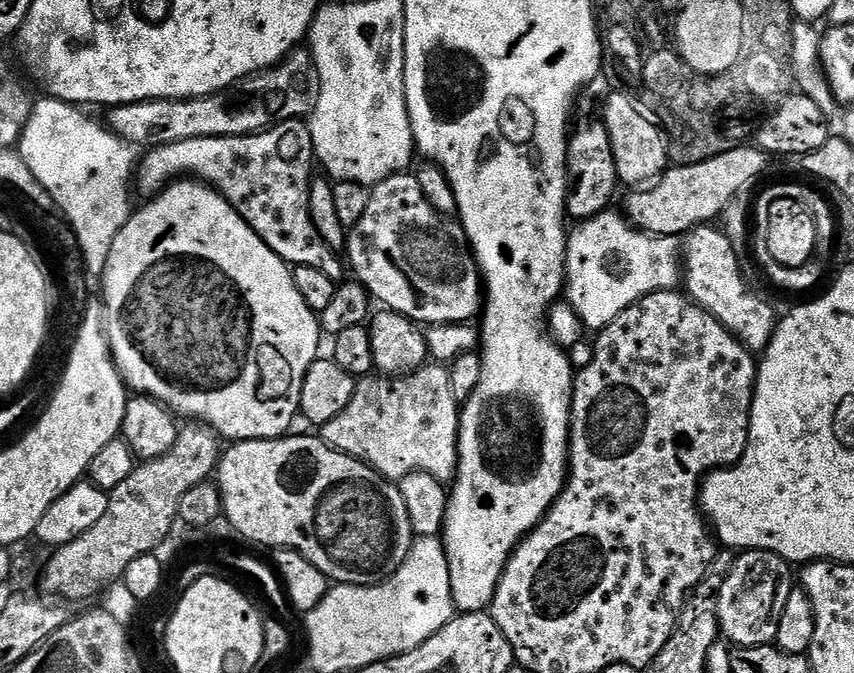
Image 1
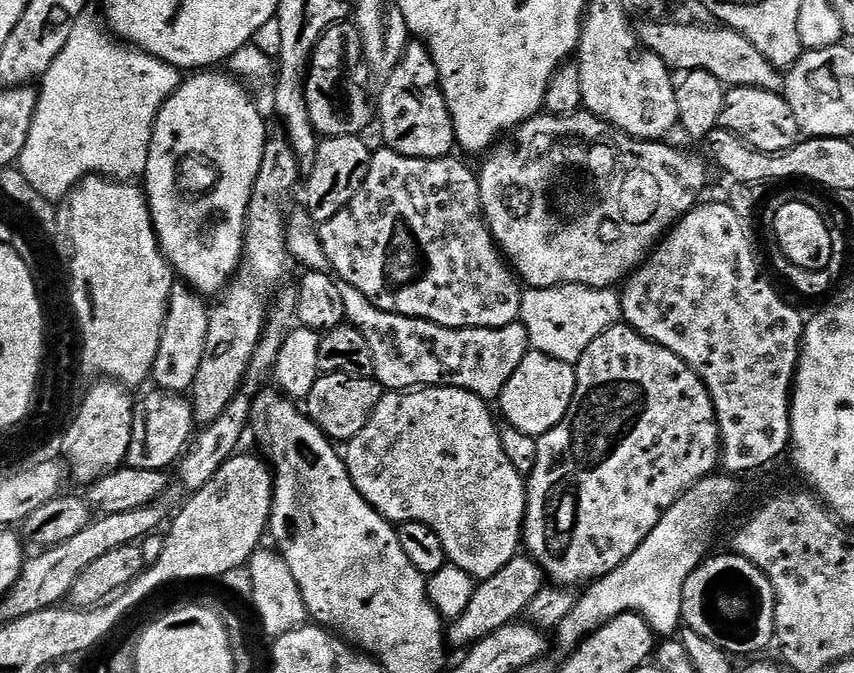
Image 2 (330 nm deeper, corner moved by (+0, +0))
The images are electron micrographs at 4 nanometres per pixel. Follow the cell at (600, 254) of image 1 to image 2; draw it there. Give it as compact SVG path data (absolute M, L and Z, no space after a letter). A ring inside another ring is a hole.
M559 284L556 288L528 288L520 298L520 319L528 331L528 343L550 358L576 365L586 346L606 330L621 323L620 292L581 284Z

